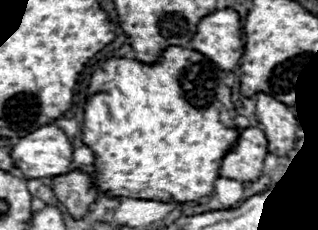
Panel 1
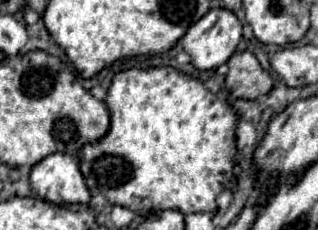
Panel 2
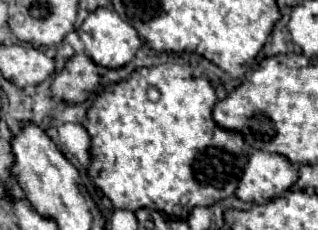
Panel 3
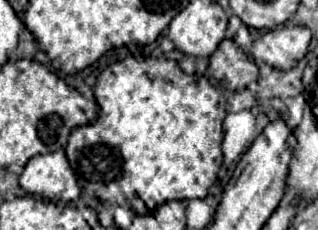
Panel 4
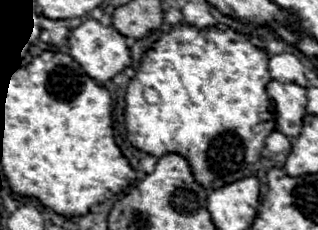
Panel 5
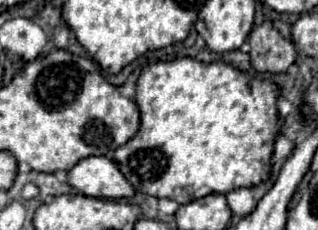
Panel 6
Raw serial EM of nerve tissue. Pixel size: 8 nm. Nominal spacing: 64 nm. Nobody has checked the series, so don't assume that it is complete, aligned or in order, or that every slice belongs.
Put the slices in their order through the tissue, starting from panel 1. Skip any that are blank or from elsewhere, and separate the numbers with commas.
1, 4, 3, 5, 2, 6

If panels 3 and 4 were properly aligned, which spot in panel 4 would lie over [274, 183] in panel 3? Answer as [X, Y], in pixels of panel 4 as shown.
[46, 187]

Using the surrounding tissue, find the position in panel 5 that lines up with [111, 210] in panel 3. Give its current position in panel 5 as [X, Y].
[269, 56]

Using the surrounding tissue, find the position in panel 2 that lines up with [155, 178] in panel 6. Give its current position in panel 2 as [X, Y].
[118, 187]

